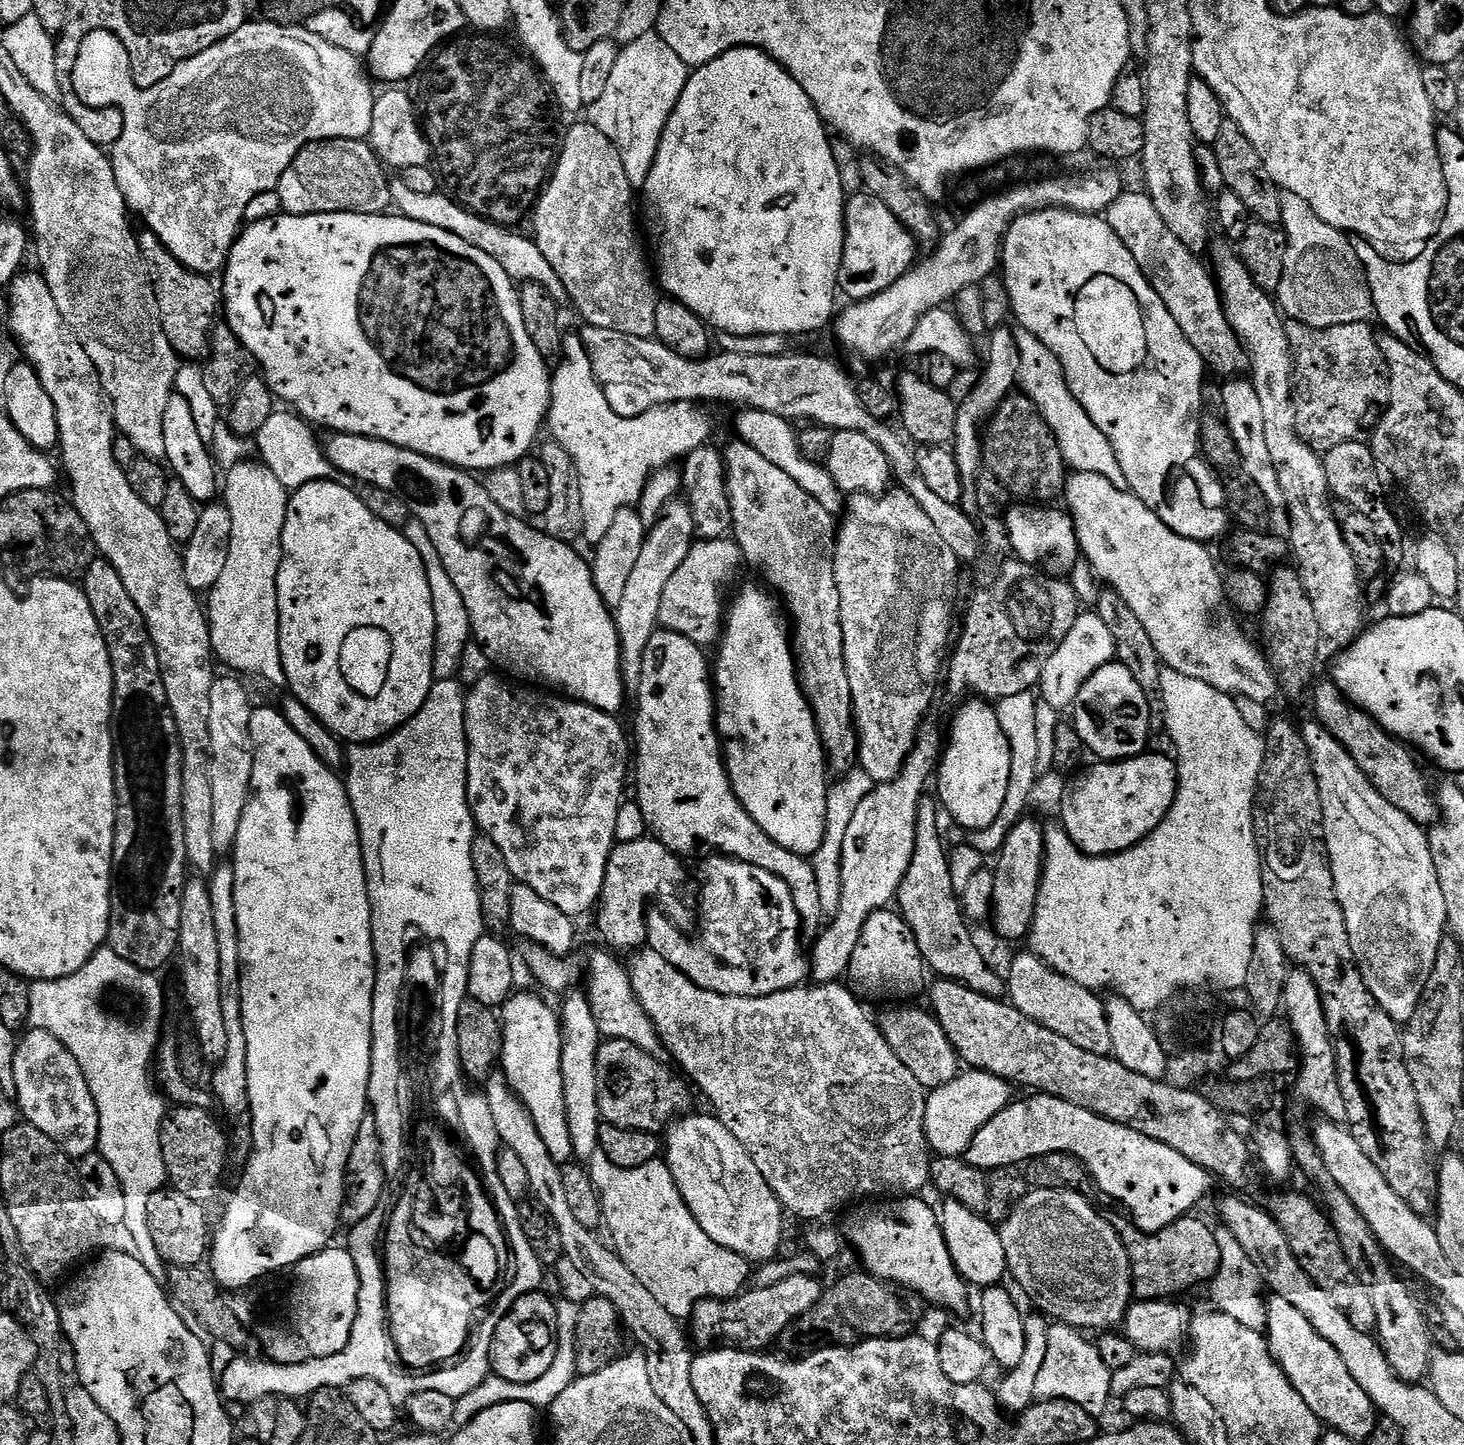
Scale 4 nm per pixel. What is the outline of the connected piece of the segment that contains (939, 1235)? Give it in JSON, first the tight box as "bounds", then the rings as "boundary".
{"bounds":[842,1198,969,1314],"boundary":[[[888,1198],[883,1202],[872,1202],[869,1208],[860,1208],[844,1220],[842,1236],[856,1247],[860,1260],[868,1275],[886,1280],[893,1286],[909,1292],[917,1292],[921,1300],[937,1308],[943,1308],[949,1314],[964,1312],[968,1308],[969,1285],[960,1276],[960,1271],[950,1258],[946,1246],[944,1231],[940,1229],[940,1218],[937,1209],[932,1209],[924,1198]]]}

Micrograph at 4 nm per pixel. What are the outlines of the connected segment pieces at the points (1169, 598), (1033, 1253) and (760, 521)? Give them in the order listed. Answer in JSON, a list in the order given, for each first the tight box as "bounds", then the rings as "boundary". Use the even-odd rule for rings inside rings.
[{"bounds":[1062,471,1281,706],"boundary":[[[1073,471],[1067,477],[1062,500],[1068,503],[1066,511],[1076,528],[1083,559],[1088,559],[1089,566],[1105,580],[1104,584],[1121,595],[1122,601],[1134,610],[1135,617],[1150,634],[1165,667],[1206,682],[1234,698],[1245,696],[1267,706],[1272,704],[1276,695],[1281,695],[1277,673],[1261,645],[1259,648],[1242,629],[1232,624],[1212,625],[1212,615],[1226,604],[1224,580],[1201,541],[1182,538],[1170,530],[1170,526],[1166,526],[1166,522],[1162,522],[1146,502],[1139,500],[1133,492],[1106,482],[1102,474]]]},{"bounds":[999,1189,1134,1330],"boundary":[[[1040,1189],[1029,1191],[1023,1202],[1008,1215],[1007,1220],[999,1225],[1000,1237],[1002,1238],[1002,1250],[1006,1250],[1006,1262],[1011,1279],[1016,1279],[1020,1283],[1020,1288],[1037,1304],[1039,1311],[1053,1321],[1061,1324],[1069,1324],[1071,1328],[1089,1330],[1088,1328],[1100,1328],[1099,1330],[1112,1330],[1123,1325],[1124,1316],[1128,1312],[1128,1307],[1134,1303],[1134,1293],[1132,1291],[1132,1263],[1128,1257],[1128,1245],[1124,1243],[1117,1225],[1111,1224],[1104,1216],[1099,1216],[1090,1203],[1090,1200],[1078,1192],[1060,1191],[1058,1189]]]},{"bounds":[722,440,860,774],"boundary":[[[743,440],[733,441],[722,455],[734,539],[740,545],[743,559],[757,564],[764,575],[763,583],[782,597],[792,627],[790,639],[800,688],[812,707],[824,758],[833,773],[845,774],[857,763],[860,733],[856,731],[856,711],[852,709],[842,646],[840,595],[834,578],[837,521],[786,470],[778,470],[778,466],[766,462],[758,450]]]}]

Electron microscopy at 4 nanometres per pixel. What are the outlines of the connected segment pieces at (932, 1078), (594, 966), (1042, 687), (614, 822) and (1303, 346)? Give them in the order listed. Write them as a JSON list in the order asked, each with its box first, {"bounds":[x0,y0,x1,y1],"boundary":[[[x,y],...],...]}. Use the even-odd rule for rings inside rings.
[{"bounds":[878,1006,962,1090],"boundary":[[[892,1006],[889,1012],[884,1012],[878,1016],[878,1027],[886,1038],[886,1042],[890,1042],[890,1050],[894,1050],[894,1054],[902,1066],[906,1066],[906,1070],[910,1070],[910,1074],[914,1074],[914,1078],[918,1078],[918,1082],[925,1088],[931,1090],[946,1086],[946,1082],[950,1082],[962,1071],[962,1061],[956,1055],[954,1046],[950,1046],[950,1042],[946,1038],[946,1034],[942,1030],[942,1026],[937,1022],[931,1011],[920,1008],[908,1008],[912,1006]]]},{"bounds":[586,950,661,1054],"boundary":[[[608,950],[596,952],[588,960],[588,988],[586,995],[594,1012],[594,1022],[598,1022],[601,1037],[609,1040],[625,1040],[638,1046],[644,1052],[653,1054],[661,1051],[660,1036],[656,1033],[648,1016],[642,1010],[632,990],[629,971],[615,960]]]},{"bounds":[1039,611,1116,710],"boundary":[[[1085,611],[1078,616],[1066,638],[1062,639],[1061,644],[1054,650],[1050,662],[1046,662],[1046,666],[1040,671],[1039,699],[1050,702],[1050,706],[1057,710],[1071,709],[1085,682],[1099,668],[1113,663],[1116,659],[1114,638],[1111,637],[1102,618],[1095,611]]]},{"bounds":[466,674,630,918],"boundary":[[[494,674],[484,675],[480,681],[471,685],[466,692],[466,738],[468,739],[468,805],[472,811],[472,818],[476,821],[477,829],[483,835],[489,836],[502,850],[502,858],[506,858],[506,866],[510,866],[510,874],[516,884],[525,884],[546,898],[550,906],[558,906],[562,914],[573,918],[580,918],[583,912],[591,913],[597,907],[602,882],[606,878],[606,866],[613,848],[618,841],[616,839],[616,827],[618,826],[618,810],[624,796],[624,779],[630,776],[630,736],[624,733],[622,725],[616,721],[617,717],[611,712],[603,712],[592,708],[589,704],[581,704],[580,701],[565,698],[560,694],[548,694],[543,696],[543,691],[533,690],[528,686],[515,688],[507,679]]]},{"bounds":[1294,323,1391,454],"boundary":[[[1371,323],[1347,324],[1346,326],[1334,326],[1333,328],[1311,328],[1306,324],[1296,324],[1294,328],[1294,395],[1296,397],[1296,429],[1298,434],[1315,452],[1321,454],[1329,452],[1334,446],[1342,446],[1342,442],[1359,440],[1365,434],[1371,433],[1384,416],[1384,410],[1391,399],[1390,382],[1388,381],[1388,362],[1380,349],[1380,341],[1377,333],[1372,333]]]}]

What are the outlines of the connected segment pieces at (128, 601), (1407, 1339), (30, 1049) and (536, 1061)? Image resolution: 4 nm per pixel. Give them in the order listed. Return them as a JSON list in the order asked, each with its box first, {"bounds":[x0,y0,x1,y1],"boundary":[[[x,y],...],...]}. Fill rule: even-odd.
[{"bounds":[82,558,168,700],"boundary":[[[98,558],[82,577],[82,587],[86,602],[90,602],[90,610],[94,610],[98,630],[102,630],[102,638],[110,654],[112,691],[120,688],[120,696],[128,696],[128,692],[148,692],[152,700],[168,700],[150,630],[142,618],[142,610],[134,606],[134,598],[130,598],[118,570],[114,570],[108,560]]]},{"bounds":[1326,1188,1434,1384],"boundary":[[[1329,1188],[1326,1210],[1340,1236],[1342,1250],[1354,1274],[1362,1282],[1362,1286],[1370,1290],[1370,1302],[1374,1305],[1376,1315],[1375,1335],[1379,1339],[1381,1350],[1386,1354],[1386,1362],[1390,1364],[1392,1375],[1408,1384],[1420,1384],[1427,1377],[1428,1364],[1434,1351],[1432,1336],[1428,1333],[1427,1322],[1424,1321],[1424,1312],[1420,1309],[1419,1302],[1408,1293],[1407,1286],[1400,1281],[1401,1273],[1394,1267],[1364,1215],[1357,1210],[1354,1202],[1350,1202],[1350,1198],[1346,1198],[1341,1188]]]},{"bounds":[14,1028,100,1158],"boundary":[[[32,1028],[23,1035],[19,1037],[14,1054],[14,1099],[19,1115],[42,1130],[42,1134],[68,1156],[79,1158],[97,1151],[100,1142],[98,1106],[94,1094],[90,1094],[90,1086],[86,1086],[82,1066],[78,1066],[74,1054],[70,1054],[54,1034]]]},{"bounds":[499,992,574,1166],"boundary":[[[519,992],[509,996],[502,1006],[504,1051],[500,1053],[499,1063],[508,1085],[515,1090],[517,1098],[530,1114],[542,1142],[546,1144],[546,1150],[550,1152],[550,1158],[564,1166],[574,1156],[564,1109],[564,1075],[560,1069],[564,1030],[557,1009],[552,1009],[543,1000],[543,995]]]}]

